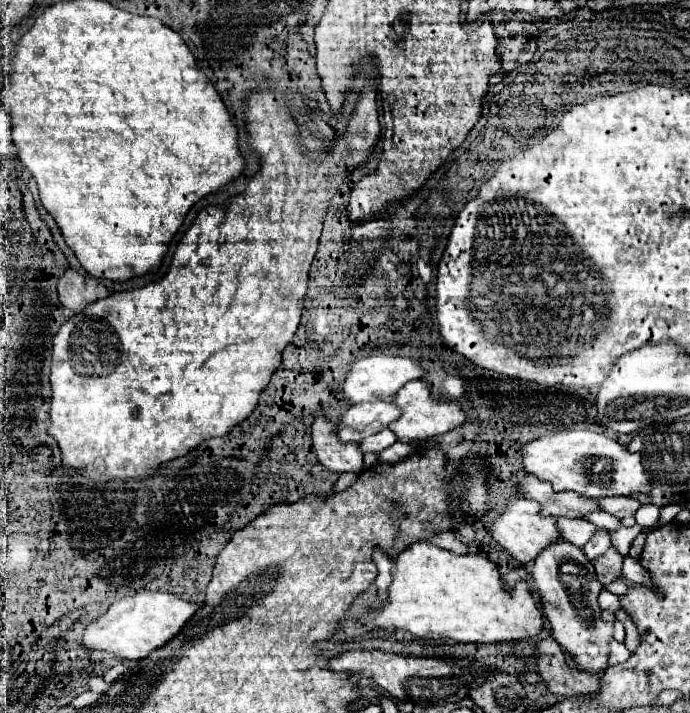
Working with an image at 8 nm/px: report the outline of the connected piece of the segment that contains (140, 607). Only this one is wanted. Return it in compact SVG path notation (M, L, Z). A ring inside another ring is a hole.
M141 592L131 598L123 598L107 610L101 618L91 622L83 634L83 646L89 650L107 650L119 658L143 660L153 650L173 640L187 620L199 610L197 604L185 602L175 594L167 592Z

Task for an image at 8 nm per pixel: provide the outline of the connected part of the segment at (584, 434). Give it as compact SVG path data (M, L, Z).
M565 430L553 436L533 440L523 446L521 454L525 470L549 482L557 492L577 492L589 498L631 496L647 494L653 484L651 476L641 464L639 452L629 452L615 440L589 430Z

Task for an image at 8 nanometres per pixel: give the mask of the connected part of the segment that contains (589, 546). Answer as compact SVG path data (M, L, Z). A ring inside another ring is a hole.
M599 528L599 530L595 532L595 536L583 546L583 552L585 552L585 556L593 562L593 560L597 560L599 556L603 556L609 546L611 546L611 540L609 540L607 530Z

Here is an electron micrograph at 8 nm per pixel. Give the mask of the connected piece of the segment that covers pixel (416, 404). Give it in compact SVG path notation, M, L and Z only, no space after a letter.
M413 380L409 384L405 384L395 398L395 404L401 408L401 418L397 422L393 422L389 426L389 430L397 436L399 442L413 442L413 440L425 440L425 438L433 438L439 434L445 434L461 424L467 422L467 414L461 410L461 406L457 402L443 402L443 400L435 400L431 394L431 386L423 380Z

